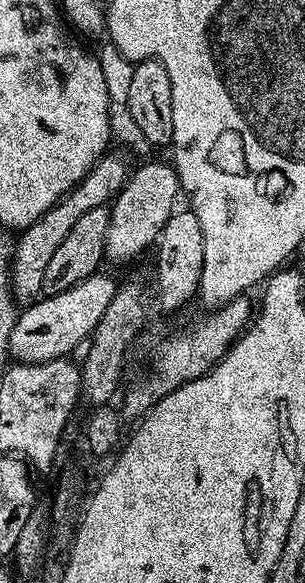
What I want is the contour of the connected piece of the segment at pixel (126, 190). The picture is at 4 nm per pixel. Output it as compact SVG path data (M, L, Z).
M142 161L141 167L134 169L125 180L125 186L117 193L111 203L109 215L111 224L105 237L105 258L113 262L125 262L133 258L149 246L152 247L161 237L163 224L178 205L177 194L182 193L181 181L177 179L177 171L168 161Z

